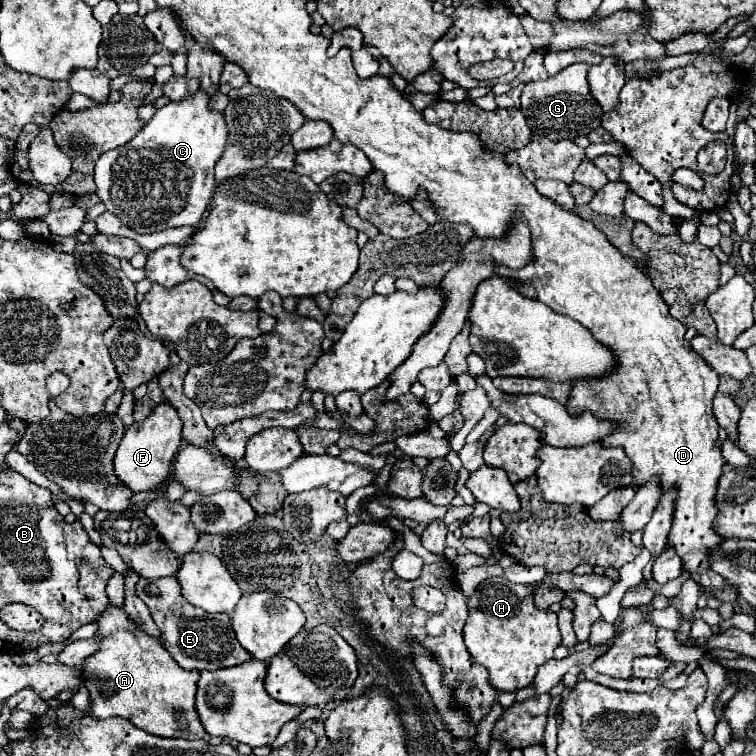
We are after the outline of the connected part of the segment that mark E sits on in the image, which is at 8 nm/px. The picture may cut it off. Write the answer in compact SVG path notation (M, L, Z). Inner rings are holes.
M174 575L160 579L140 577L140 581L136 583L136 595L152 611L152 617L162 631L164 647L172 653L172 657L178 661L180 667L212 671L220 667L240 665L252 659L250 653L246 653L246 649L238 643L230 625L230 617L226 613L206 613L204 609L186 603L180 593L180 583Z

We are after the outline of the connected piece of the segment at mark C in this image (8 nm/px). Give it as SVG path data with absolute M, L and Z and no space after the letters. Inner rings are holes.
M198 91L184 101L172 101L126 145L96 161L96 195L124 225L136 233L198 225L214 195L214 165L224 153L228 127L222 113L208 107L210 97Z

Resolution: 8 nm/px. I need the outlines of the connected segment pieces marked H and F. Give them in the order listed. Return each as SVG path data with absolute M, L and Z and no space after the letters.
M490 577L482 581L476 593L468 599L468 621L464 625L464 643L468 653L476 663L484 665L490 673L490 683L498 691L518 691L528 687L536 675L536 669L554 657L554 649L560 645L560 629L558 617L550 609L538 609L532 601L534 587L512 583L506 577Z
M168 403L156 405L142 423L132 423L130 427L126 427L114 457L114 471L118 479L124 481L134 493L158 487L160 481L164 481L170 475L172 459L178 453L180 441L182 441L182 419L178 411Z

